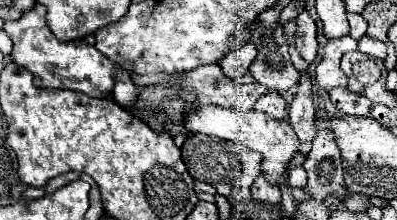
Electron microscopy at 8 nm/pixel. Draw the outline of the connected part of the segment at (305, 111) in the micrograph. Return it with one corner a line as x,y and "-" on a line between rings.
301,72
301,80
299,80
299,88
297,94
293,98
293,102
289,104
289,124
293,126
301,146
299,152
307,154
311,150
313,138
315,138
315,106
311,100
313,94
313,86
309,82
307,72

